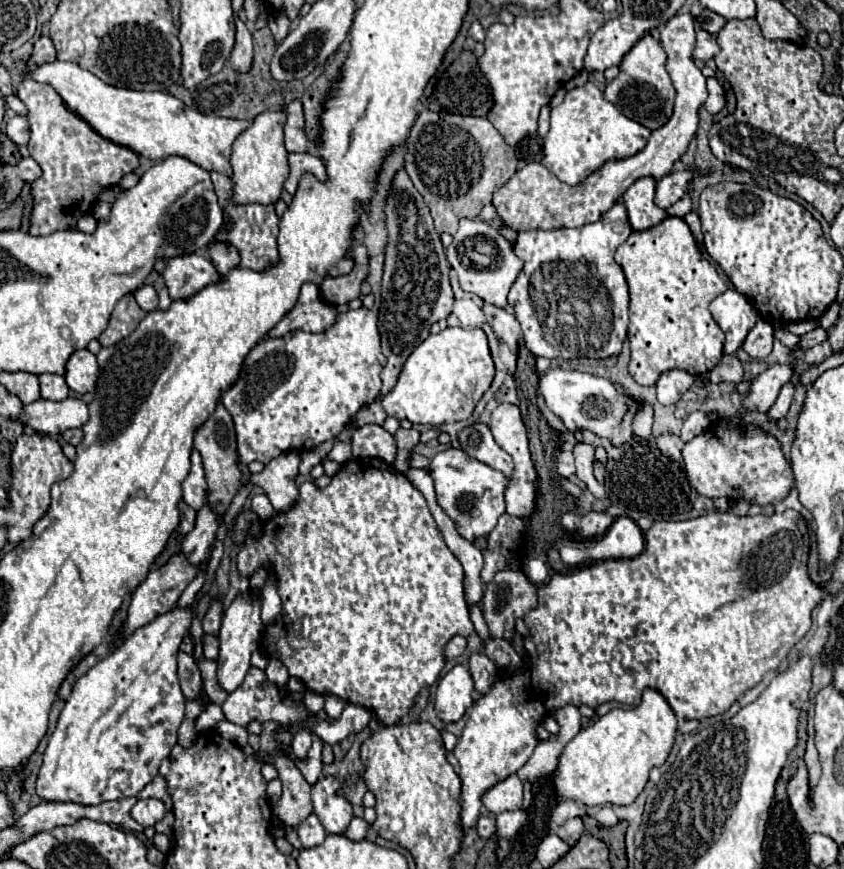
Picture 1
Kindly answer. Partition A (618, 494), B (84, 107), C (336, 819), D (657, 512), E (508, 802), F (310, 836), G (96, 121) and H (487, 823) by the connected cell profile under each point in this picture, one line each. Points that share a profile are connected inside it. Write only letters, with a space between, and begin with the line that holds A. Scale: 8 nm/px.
A D
B G
C
E
F
H

